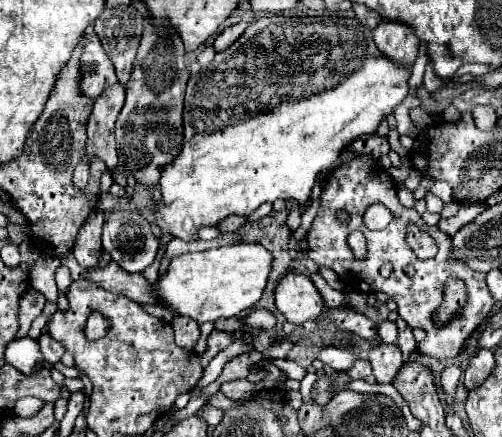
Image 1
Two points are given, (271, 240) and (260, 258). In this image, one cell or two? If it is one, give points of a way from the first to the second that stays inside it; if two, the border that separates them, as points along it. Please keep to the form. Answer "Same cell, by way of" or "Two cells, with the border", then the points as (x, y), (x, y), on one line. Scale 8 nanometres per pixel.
Two cells, with the border (240, 242), (261, 244), (268, 252), (273, 254), (272, 271), (270, 272), (263, 296), (258, 302)

